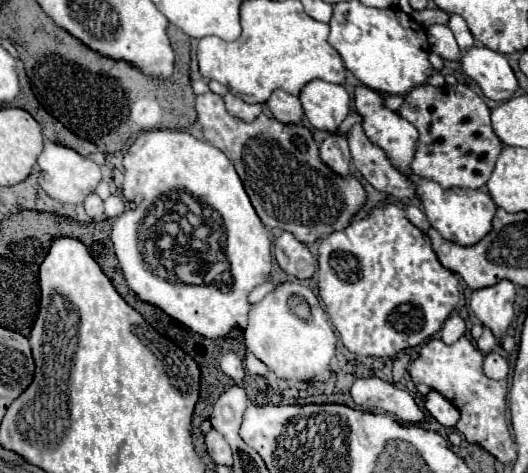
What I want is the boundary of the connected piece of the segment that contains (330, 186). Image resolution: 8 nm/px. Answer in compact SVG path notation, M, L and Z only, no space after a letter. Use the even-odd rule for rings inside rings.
M214 92L196 96L196 112L204 138L236 166L246 194L268 230L286 230L300 242L310 244L324 234L344 230L366 204L364 186L354 176L342 178L334 174L320 160L318 144L304 124L282 124L266 114L244 122L234 118L226 110L222 96Z

